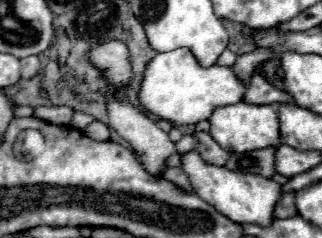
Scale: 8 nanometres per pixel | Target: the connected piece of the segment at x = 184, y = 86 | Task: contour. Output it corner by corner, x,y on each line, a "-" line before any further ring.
178,48
172,52
156,54
150,60
140,86
140,102
148,112
164,120
170,120
176,126
182,126
210,118
212,110
218,106
240,102
246,90
248,90
248,80
238,78
232,66
212,64
204,68
188,48

